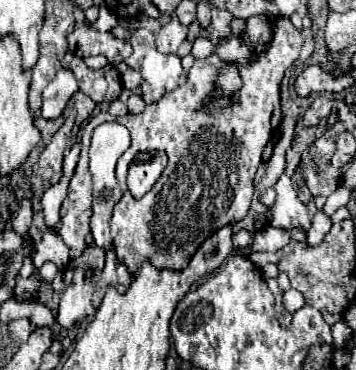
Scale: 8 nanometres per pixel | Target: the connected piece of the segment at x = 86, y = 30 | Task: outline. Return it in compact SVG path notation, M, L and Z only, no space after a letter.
M89 25L77 27L71 35L75 37L75 43L71 43L71 51L79 57L105 55L111 65L119 65L131 53L131 47L129 47L127 39L117 39L109 31L99 33L99 31L91 29Z

